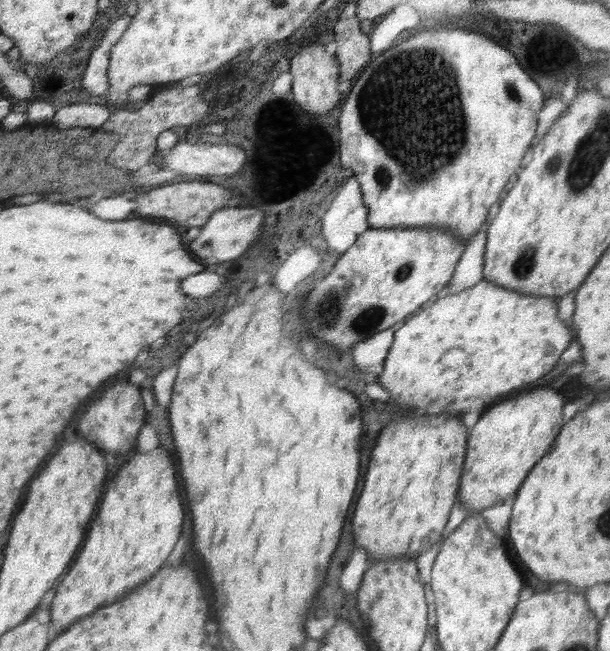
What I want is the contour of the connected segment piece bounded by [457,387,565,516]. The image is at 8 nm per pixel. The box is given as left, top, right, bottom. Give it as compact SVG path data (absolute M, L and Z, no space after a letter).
M543 387L516 399L505 399L482 413L467 436L467 452L457 492L457 500L465 506L467 516L515 496L532 467L556 440L562 428L564 405L564 398L556 390Z

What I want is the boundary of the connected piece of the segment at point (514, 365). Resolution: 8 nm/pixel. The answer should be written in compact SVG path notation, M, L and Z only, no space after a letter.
M485 278L458 294L435 298L407 317L394 333L383 371L376 377L390 394L388 404L400 410L444 412L444 406L460 406L458 402L476 402L476 398L486 396L494 399L542 378L554 368L576 334L575 328L568 328L558 317L558 300L554 296L522 296Z

